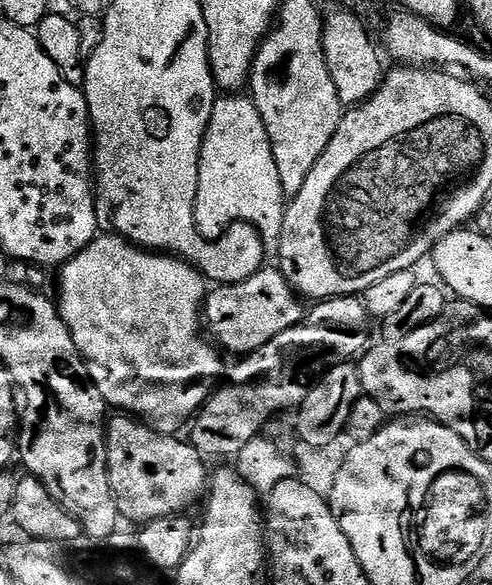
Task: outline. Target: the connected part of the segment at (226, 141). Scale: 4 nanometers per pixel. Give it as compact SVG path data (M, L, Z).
M249 95L218 96L201 144L201 157L197 160L197 198L193 204L193 218L198 238L202 242L214 241L222 237L227 227L242 221L257 228L266 250L276 250L281 242L286 204L283 183L279 183L279 170L275 167L275 155L271 151L271 139L267 139L267 127L263 127L259 107L255 107Z

